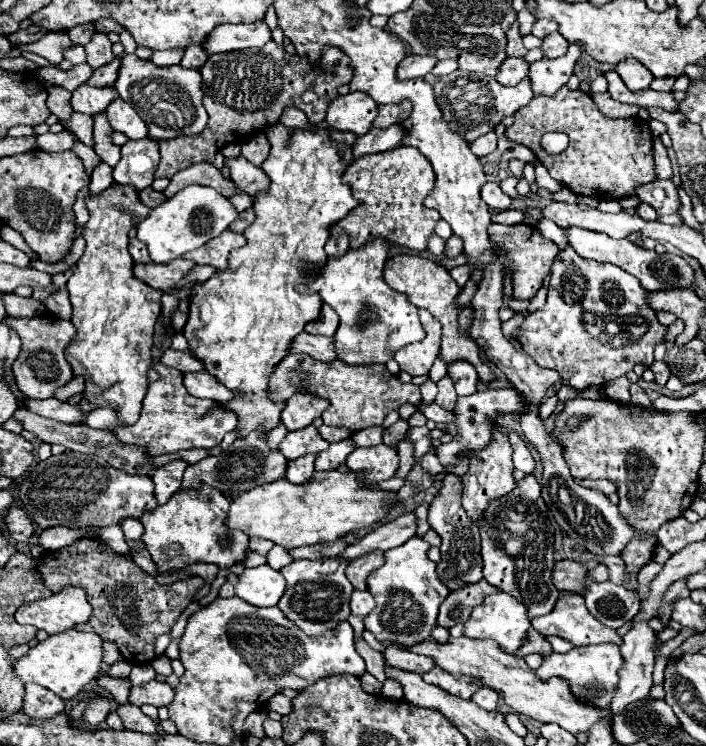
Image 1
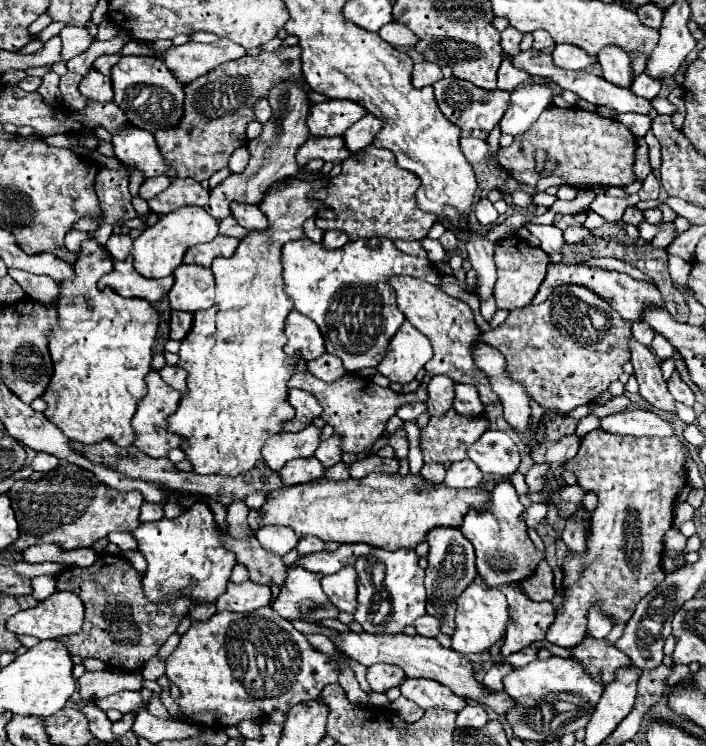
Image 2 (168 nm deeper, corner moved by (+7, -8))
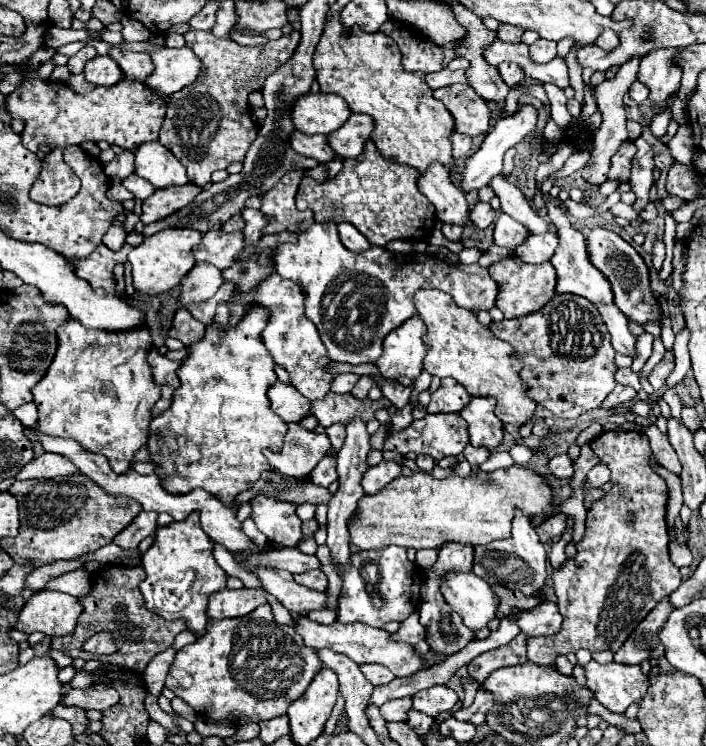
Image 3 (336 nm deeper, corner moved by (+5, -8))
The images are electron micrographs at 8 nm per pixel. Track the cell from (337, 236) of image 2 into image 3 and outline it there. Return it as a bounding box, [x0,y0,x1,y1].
[338,222,372,252]

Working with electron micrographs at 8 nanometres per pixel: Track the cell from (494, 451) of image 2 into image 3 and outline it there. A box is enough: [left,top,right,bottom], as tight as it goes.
[464,444,490,466]

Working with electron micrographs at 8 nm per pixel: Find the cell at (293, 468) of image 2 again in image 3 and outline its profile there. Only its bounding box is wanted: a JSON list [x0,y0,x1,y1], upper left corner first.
[310,456,338,488]

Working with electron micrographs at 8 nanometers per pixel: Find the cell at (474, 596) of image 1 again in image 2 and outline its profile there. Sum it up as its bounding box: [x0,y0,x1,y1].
[416,614,442,636]

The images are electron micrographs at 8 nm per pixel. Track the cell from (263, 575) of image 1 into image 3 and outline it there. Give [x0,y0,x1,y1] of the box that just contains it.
[206,588,266,620]

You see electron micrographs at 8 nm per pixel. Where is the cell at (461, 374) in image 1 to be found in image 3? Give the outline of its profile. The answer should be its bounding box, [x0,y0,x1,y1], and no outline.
[460,396,504,452]

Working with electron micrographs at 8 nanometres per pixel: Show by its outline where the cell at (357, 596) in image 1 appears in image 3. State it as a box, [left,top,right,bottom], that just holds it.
[328,420,370,572]

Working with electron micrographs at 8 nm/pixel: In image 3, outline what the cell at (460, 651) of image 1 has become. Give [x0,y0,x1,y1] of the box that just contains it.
[294,616,426,676]

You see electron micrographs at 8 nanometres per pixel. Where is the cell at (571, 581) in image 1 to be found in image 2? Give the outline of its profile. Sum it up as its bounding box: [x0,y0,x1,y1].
[522,560,556,600]

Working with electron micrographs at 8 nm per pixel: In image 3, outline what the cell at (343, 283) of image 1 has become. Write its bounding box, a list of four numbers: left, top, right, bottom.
[274,222,498,364]

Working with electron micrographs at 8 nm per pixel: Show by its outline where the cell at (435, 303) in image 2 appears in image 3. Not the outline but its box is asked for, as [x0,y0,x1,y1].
[414,290,536,424]

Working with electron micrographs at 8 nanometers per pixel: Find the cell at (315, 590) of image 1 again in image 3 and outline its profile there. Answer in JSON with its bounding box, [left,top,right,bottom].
[294,570,328,592]

